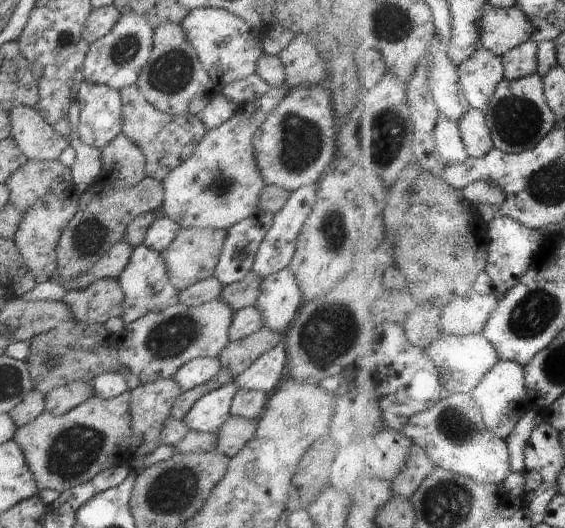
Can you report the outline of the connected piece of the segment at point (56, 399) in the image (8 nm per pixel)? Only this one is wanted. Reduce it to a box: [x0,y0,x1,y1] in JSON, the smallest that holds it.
[45,381,93,415]

